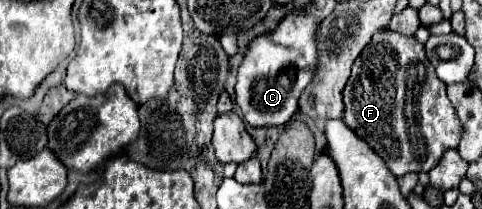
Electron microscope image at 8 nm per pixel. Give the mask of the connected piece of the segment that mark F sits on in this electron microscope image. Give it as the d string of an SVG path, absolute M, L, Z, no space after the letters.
M380 30L380 32L376 32L374 36L372 36L372 40L370 40L370 44L362 50L362 54L356 58L356 62L354 62L354 66L352 66L352 76L348 78L348 84L346 84L346 88L344 88L344 122L346 122L346 126L350 128L350 130L354 130L358 136L362 136L372 148L374 148L374 152L386 162L386 166L388 166L388 170L396 176L396 178L400 178L400 176L404 176L404 174L410 174L410 172L416 172L416 174L420 174L420 172L430 172L430 170L434 170L436 166L438 166L438 160L442 158L442 154L446 152L446 148L458 148L458 140L462 140L462 126L458 124L458 114L454 112L454 106L450 104L450 100L448 100L448 96L446 96L446 84L442 82L442 80L438 80L438 76L436 76L436 72L434 72L434 66L430 64L430 60L428 60L428 56L426 56L426 50L422 48L422 44L412 36L412 38L408 38L408 36L402 36L402 34L398 34L398 32L390 32L390 30Z

